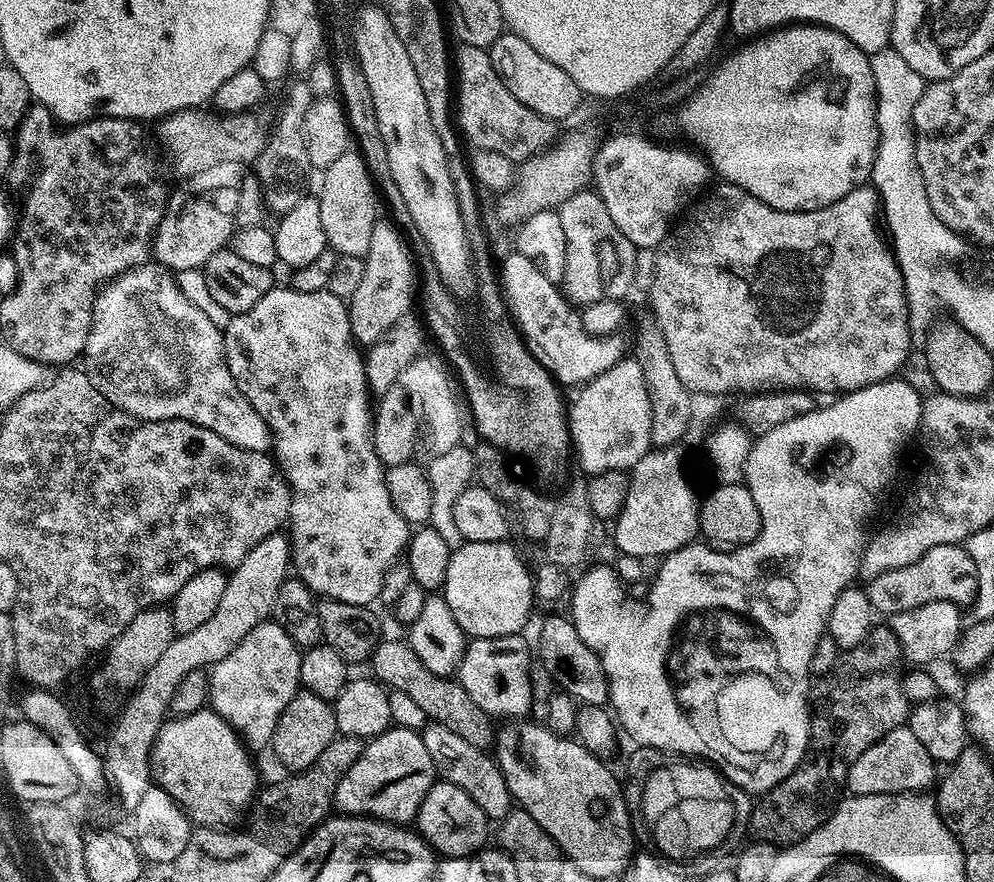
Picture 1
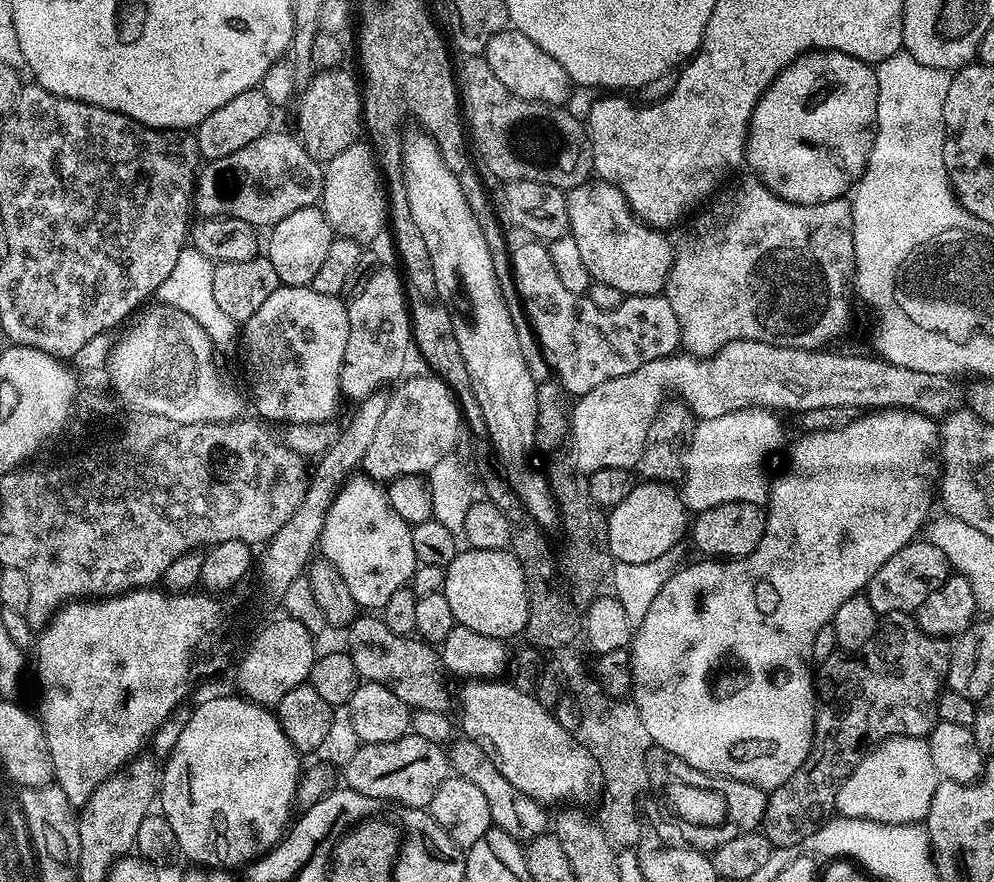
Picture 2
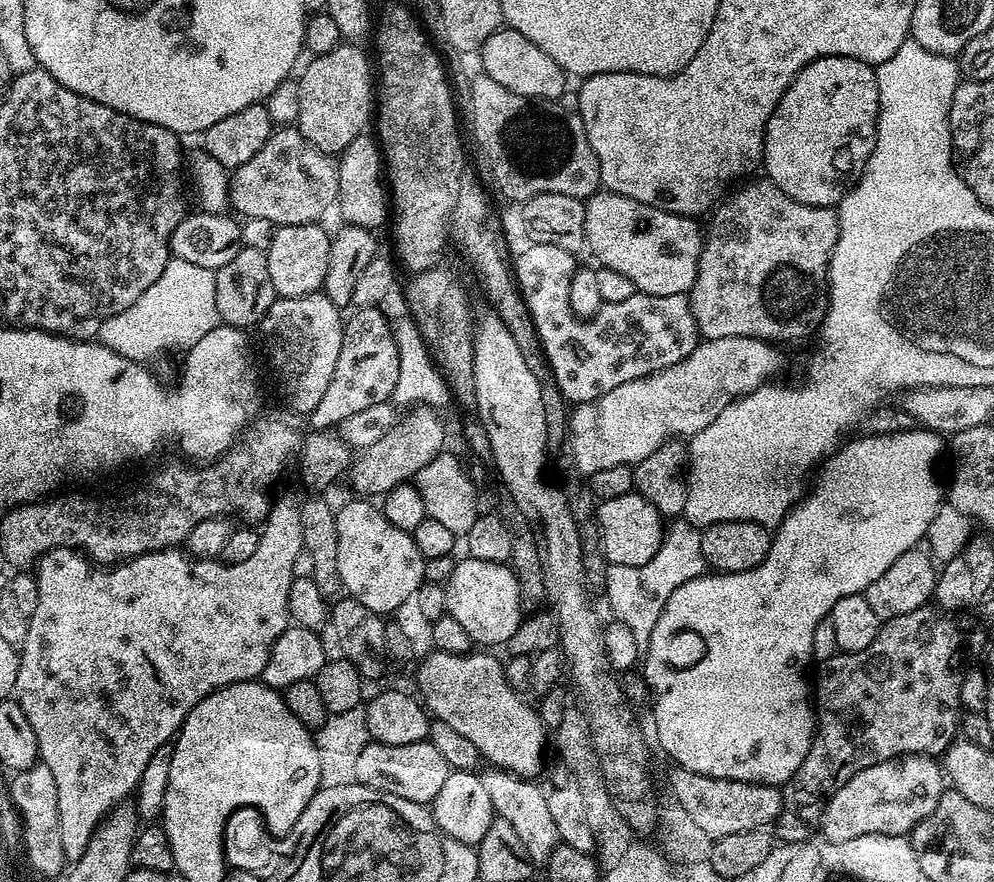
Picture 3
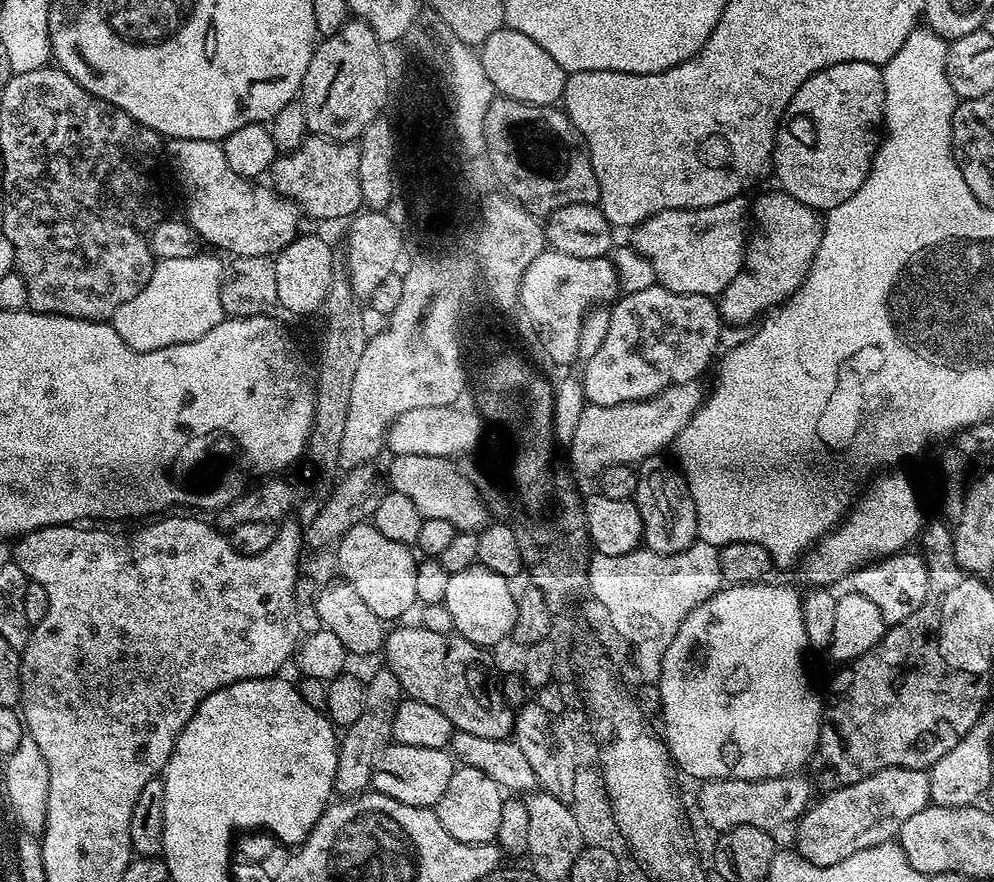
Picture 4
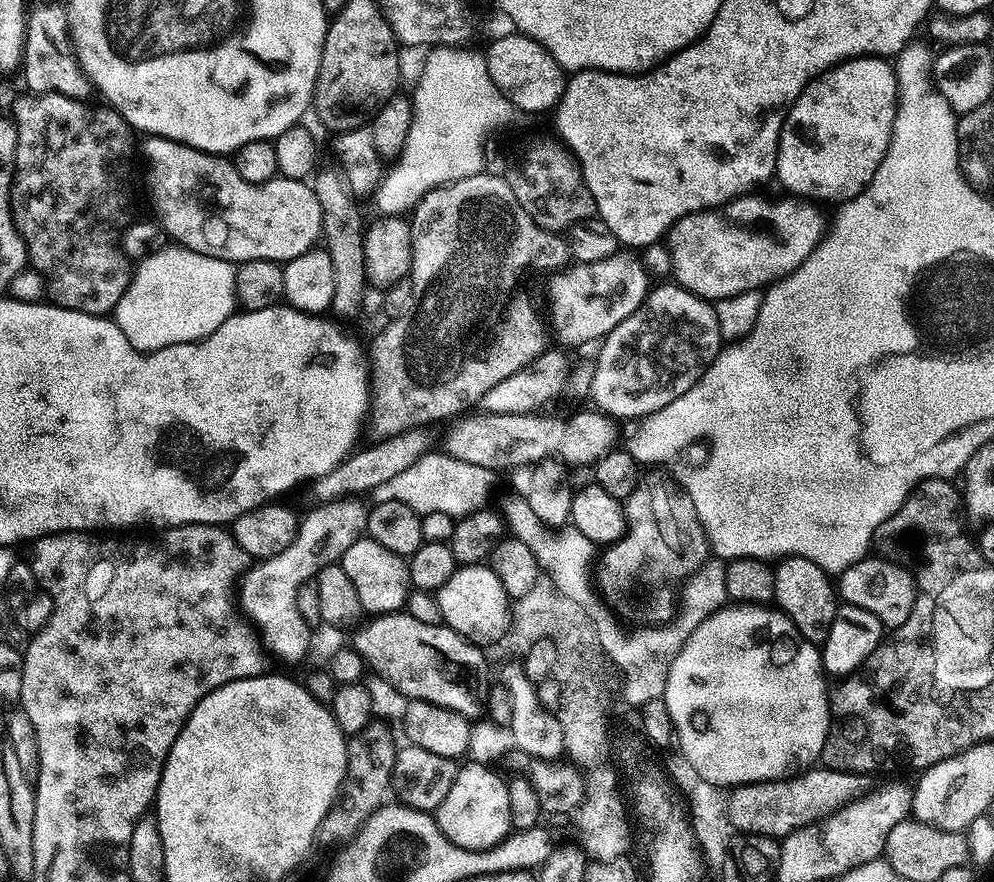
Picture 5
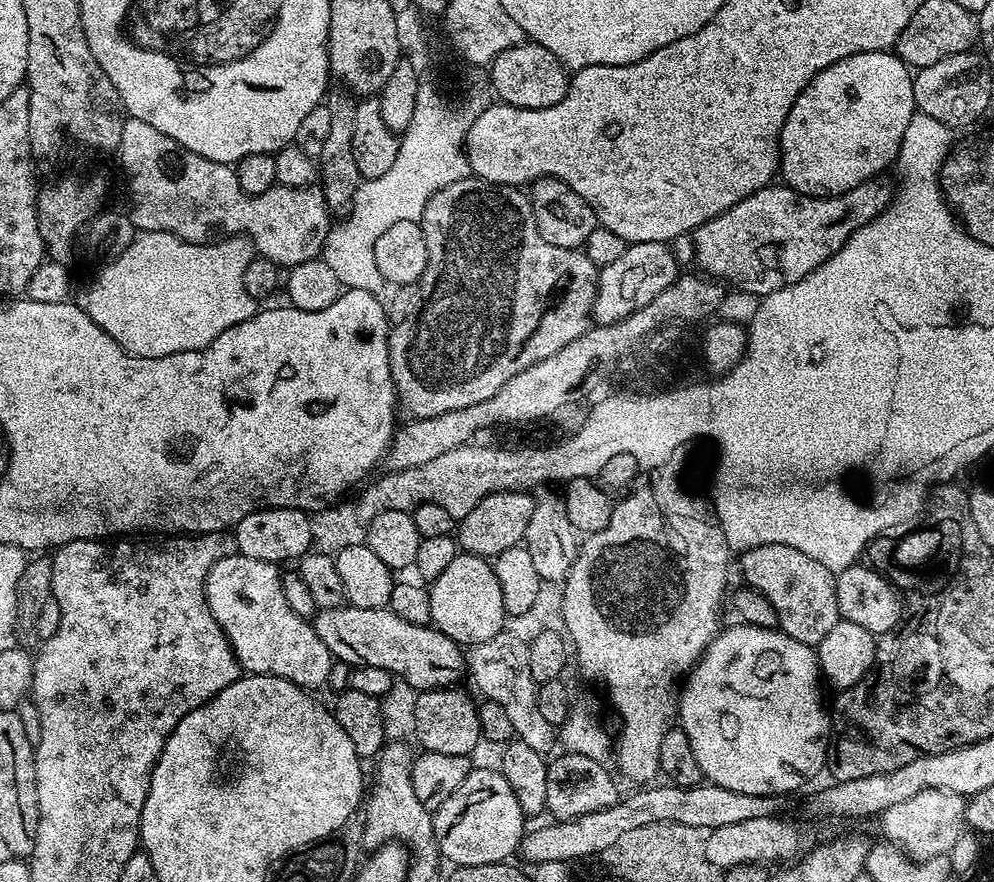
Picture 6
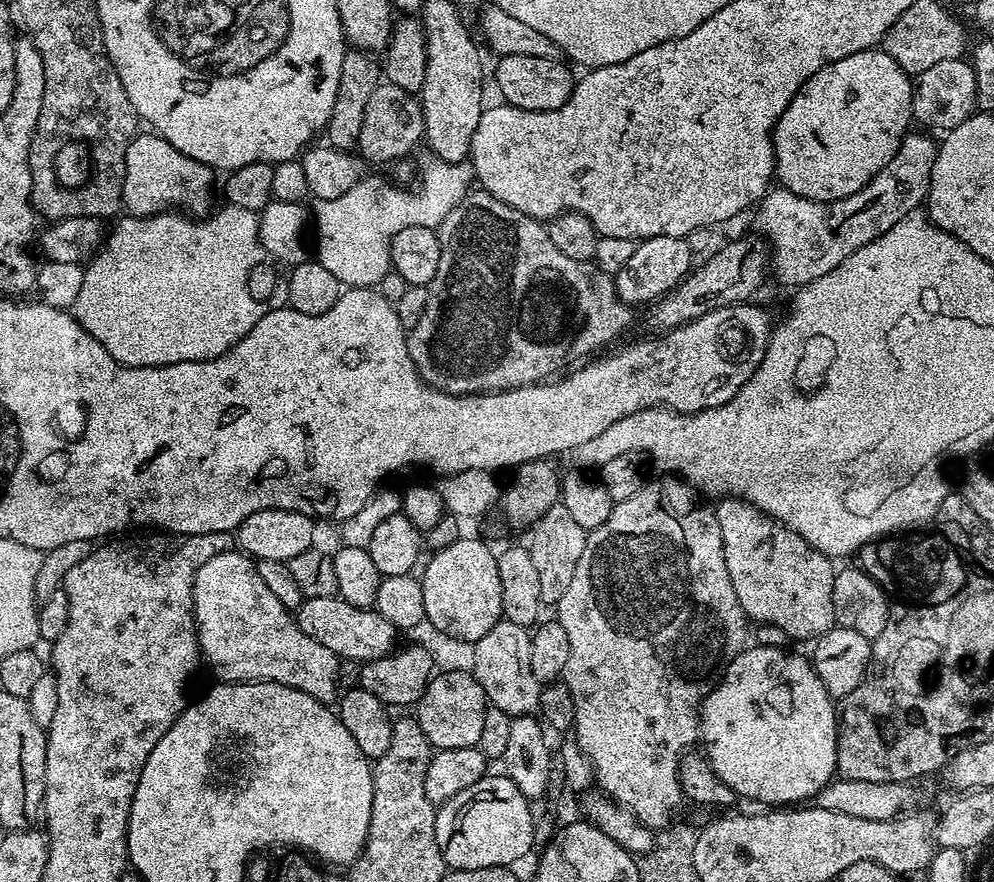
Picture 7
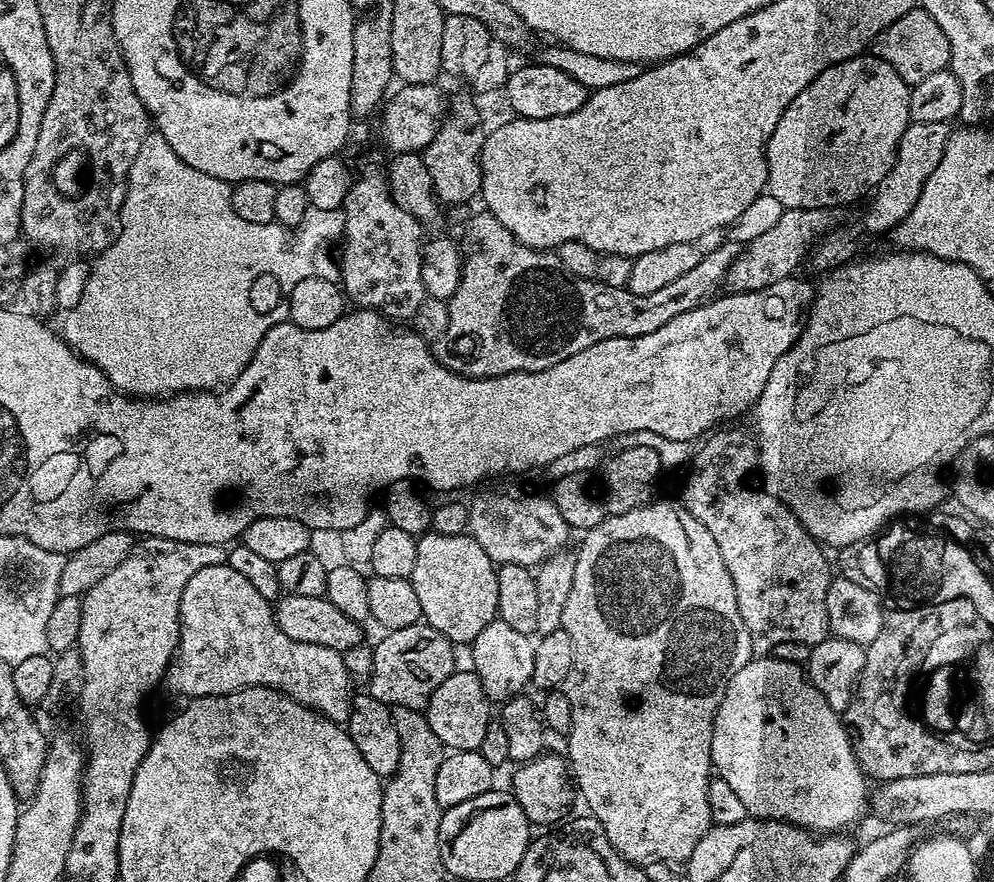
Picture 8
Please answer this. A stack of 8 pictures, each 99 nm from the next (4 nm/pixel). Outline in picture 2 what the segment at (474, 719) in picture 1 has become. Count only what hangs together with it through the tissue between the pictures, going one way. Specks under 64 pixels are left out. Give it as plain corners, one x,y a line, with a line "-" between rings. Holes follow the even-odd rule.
360,614
346,629
348,657
354,662
361,681
386,686
409,709
430,710
447,713
448,688
444,685
445,669
442,667
437,649
419,639
391,633
376,614

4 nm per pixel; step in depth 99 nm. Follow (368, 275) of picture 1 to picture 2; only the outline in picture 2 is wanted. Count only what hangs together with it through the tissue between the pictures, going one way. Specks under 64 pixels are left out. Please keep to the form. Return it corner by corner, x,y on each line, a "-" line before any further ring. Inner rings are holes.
393,268
378,269
361,286
360,293
347,301
350,334
340,371
340,391
352,402
365,400
372,391
384,386
380,384
391,385
405,375
404,363
408,360
408,348
410,352
412,330
406,284
401,273

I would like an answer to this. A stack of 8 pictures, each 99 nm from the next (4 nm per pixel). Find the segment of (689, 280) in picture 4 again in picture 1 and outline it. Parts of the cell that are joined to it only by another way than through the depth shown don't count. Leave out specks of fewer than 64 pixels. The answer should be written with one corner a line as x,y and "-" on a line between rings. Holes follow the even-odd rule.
585,190
566,198
558,209
562,218
562,231
566,234
566,270
562,281
562,291
573,305
583,306
598,302
602,298
624,300
636,280
636,256
638,250
614,226
606,202
595,190

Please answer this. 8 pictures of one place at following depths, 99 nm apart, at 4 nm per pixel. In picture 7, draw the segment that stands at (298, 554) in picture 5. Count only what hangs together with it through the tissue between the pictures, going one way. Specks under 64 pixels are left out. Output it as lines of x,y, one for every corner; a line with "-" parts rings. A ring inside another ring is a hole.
239,550
223,552
214,558
210,558
210,562
205,562
198,570
198,574
192,583
192,614
196,618
196,637
200,643
200,655
203,663
212,667
212,672
217,676
217,681
223,682
228,686
247,686
253,682
270,682
273,680
275,684
279,684
281,688
293,688
294,690
302,690
304,696
309,696
313,702
331,705
338,696
338,666
341,659
334,655
330,650
326,650
326,646
322,646
322,642
318,642
314,638
310,638
306,634
302,634
302,630
296,625
295,615
286,606
282,606
282,602
278,602
278,598
274,598
266,587
266,582
262,582
262,578
258,578
253,561
245,556

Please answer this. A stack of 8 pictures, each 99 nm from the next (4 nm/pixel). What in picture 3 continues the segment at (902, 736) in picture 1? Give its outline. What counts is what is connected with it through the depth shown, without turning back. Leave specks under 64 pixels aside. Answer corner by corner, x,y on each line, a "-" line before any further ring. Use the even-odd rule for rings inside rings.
907,754
895,756
892,760
883,760
850,778
846,786
842,786
830,798
822,817
824,824
823,839
842,841
853,840
859,836
902,836
911,833
916,825
927,818
934,806
938,806
938,798
946,791
946,777
941,765
931,756
923,754

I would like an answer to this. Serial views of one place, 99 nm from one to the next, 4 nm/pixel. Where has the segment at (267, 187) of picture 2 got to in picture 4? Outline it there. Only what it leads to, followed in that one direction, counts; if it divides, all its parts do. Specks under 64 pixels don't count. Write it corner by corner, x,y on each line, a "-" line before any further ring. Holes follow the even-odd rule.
309,135
296,151
277,155
270,169
270,184
281,197
292,201
305,217
343,221
362,208
359,165
360,149
355,143

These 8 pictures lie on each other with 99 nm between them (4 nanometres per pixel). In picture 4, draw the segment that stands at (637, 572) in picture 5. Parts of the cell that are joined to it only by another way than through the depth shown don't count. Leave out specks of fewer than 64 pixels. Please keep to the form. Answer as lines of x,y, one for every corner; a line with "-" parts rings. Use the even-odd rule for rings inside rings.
657,454
641,463
638,468
638,486
634,503
640,511
644,527
643,547
662,555
684,552
698,540
696,534
696,507
688,493
683,471
675,463
663,460

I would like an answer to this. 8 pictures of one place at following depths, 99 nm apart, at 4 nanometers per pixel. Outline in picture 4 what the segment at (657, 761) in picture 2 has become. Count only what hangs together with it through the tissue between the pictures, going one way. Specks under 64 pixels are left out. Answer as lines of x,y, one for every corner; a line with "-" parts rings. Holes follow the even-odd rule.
804,774
779,776
769,780
713,780
700,788
700,812
717,833
728,832
738,826
758,826
777,830
783,824
799,821
813,803
814,784

